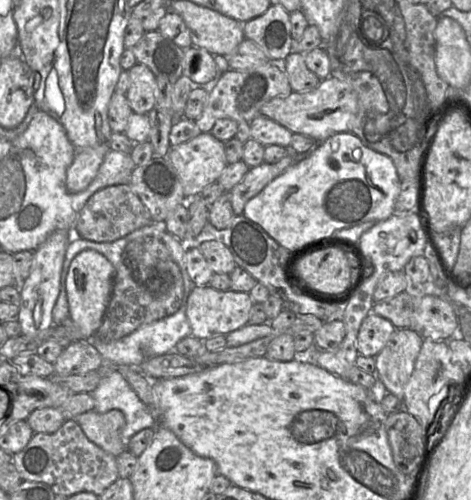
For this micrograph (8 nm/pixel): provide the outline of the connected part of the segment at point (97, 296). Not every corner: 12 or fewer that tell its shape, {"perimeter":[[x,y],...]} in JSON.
{"perimeter":[[86,249],[66,277],[69,317],[84,338],[102,325],[115,267]]}

